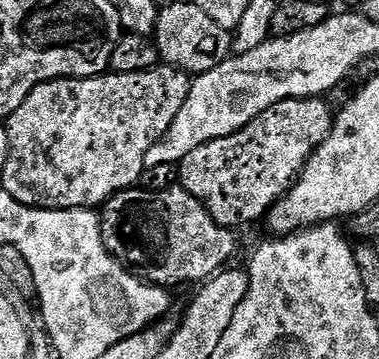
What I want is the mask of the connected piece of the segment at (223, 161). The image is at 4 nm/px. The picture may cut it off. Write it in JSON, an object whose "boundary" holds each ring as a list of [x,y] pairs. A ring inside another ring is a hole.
{"boundary":[[[321,97],[312,99],[288,99],[279,105],[275,105],[271,109],[267,109],[263,113],[259,113],[259,117],[255,117],[247,124],[242,131],[236,131],[233,135],[228,135],[222,139],[216,139],[210,143],[199,145],[199,149],[195,149],[191,153],[187,153],[187,157],[181,160],[179,164],[179,183],[185,188],[187,193],[191,193],[191,197],[195,197],[207,209],[207,213],[211,213],[211,217],[219,226],[237,229],[240,223],[253,223],[256,219],[264,220],[268,216],[269,211],[276,205],[278,199],[284,199],[289,194],[290,187],[296,183],[301,175],[301,170],[305,167],[305,162],[311,158],[319,149],[319,145],[323,145],[323,141],[329,135],[330,129],[333,128],[335,118],[334,112],[329,112],[329,107],[325,104],[326,100]]]}

